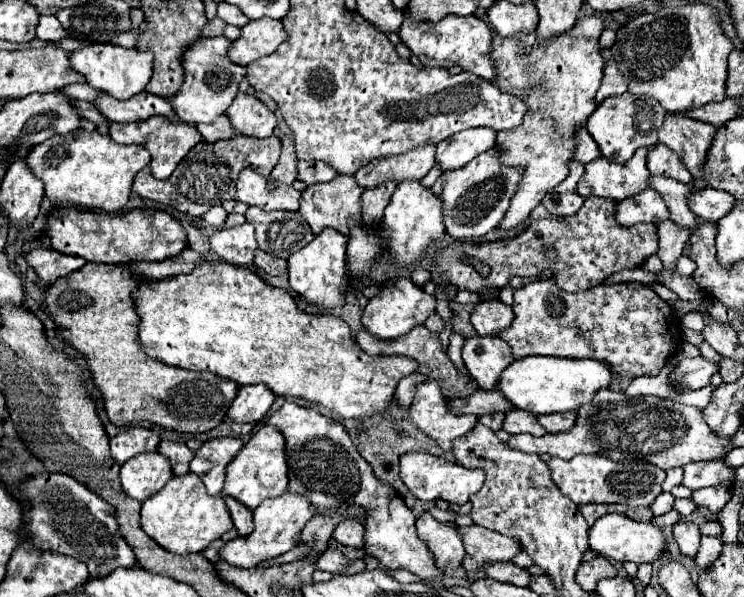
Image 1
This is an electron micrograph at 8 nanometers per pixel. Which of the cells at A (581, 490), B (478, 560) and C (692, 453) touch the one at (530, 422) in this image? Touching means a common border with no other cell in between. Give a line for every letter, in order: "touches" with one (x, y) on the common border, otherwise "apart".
A: apart
B: apart
C: touches (529, 433)

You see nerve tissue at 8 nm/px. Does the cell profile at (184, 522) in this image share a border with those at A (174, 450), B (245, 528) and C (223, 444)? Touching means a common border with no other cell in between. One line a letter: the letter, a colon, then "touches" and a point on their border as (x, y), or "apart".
A: touches (181, 475)
B: touches (227, 510)
C: touches (203, 484)

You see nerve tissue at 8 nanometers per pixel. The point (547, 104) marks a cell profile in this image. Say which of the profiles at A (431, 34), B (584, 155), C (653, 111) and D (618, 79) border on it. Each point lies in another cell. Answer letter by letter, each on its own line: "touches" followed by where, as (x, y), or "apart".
A: touches (492, 59)
B: touches (574, 140)
C: touches (590, 115)
D: touches (602, 77)

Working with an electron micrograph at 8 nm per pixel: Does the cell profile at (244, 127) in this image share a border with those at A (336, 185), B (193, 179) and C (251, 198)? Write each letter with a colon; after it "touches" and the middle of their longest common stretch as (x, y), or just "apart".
A: apart
B: touches (254, 136)
C: apart

